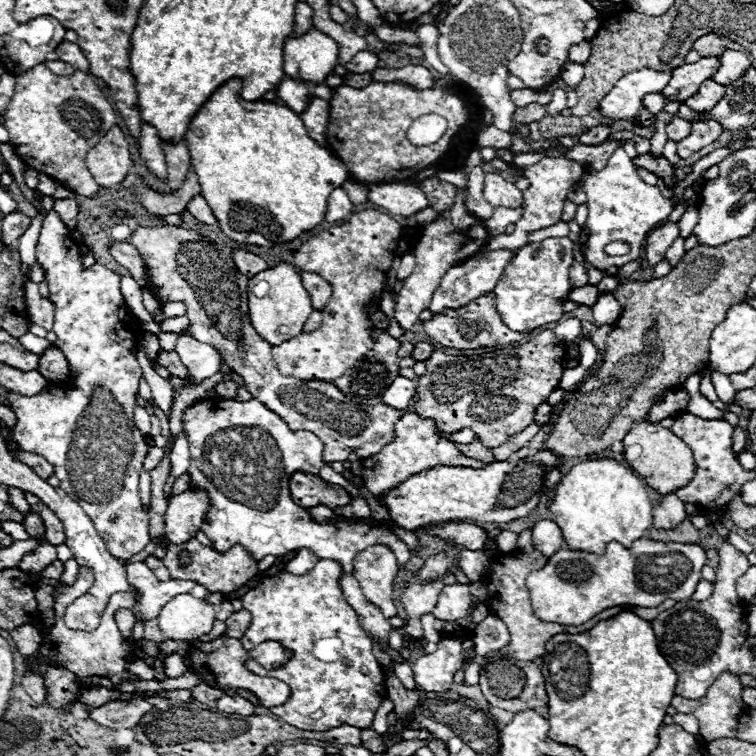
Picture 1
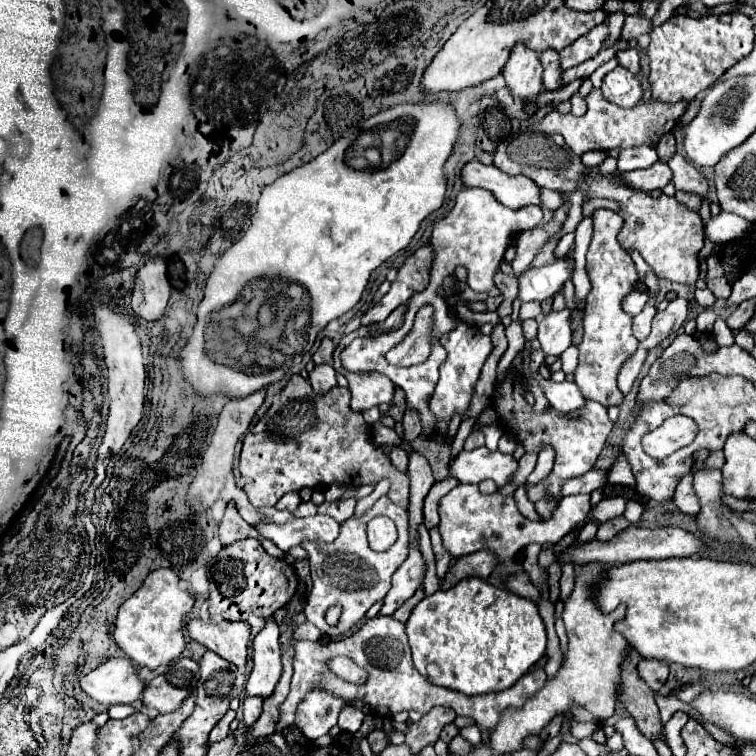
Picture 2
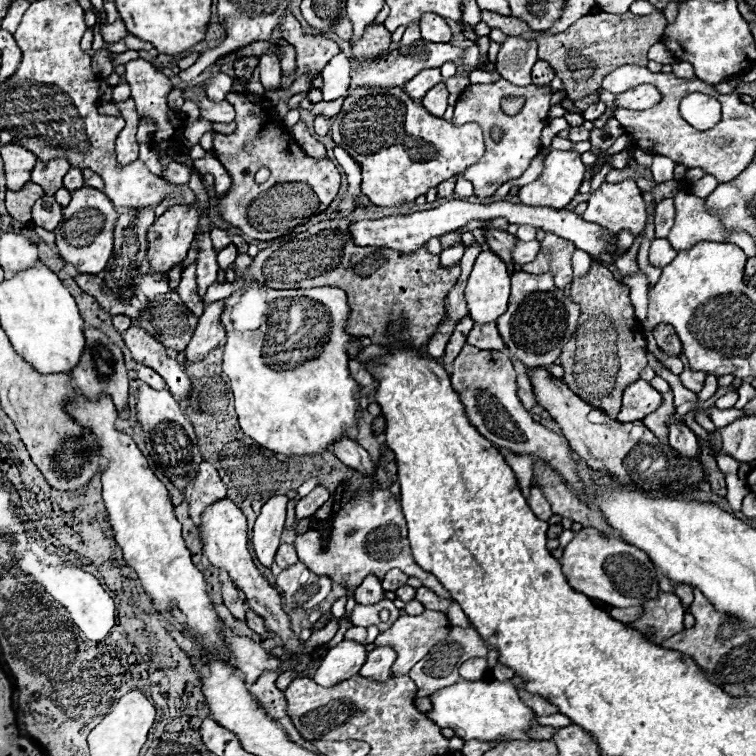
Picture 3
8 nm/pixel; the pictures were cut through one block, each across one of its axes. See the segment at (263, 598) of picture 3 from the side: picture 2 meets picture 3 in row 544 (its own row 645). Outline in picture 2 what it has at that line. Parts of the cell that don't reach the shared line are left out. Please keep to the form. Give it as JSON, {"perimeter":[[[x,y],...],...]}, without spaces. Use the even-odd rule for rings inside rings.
{"perimeter":[[[192,620],[188,624],[188,634],[192,640],[200,642],[208,650],[216,652],[230,664],[244,668],[248,660],[248,640],[250,626],[246,622],[202,622]]]}

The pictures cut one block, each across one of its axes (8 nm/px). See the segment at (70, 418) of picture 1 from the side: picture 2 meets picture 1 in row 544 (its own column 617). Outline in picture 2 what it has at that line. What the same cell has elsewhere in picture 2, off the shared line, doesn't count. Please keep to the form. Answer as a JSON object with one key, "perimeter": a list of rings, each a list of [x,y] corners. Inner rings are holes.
{"perimeter":[[[592,90],[592,94],[586,98],[588,102],[588,112],[584,116],[572,116],[572,114],[560,114],[560,112],[550,112],[538,128],[546,134],[562,134],[566,144],[574,150],[574,154],[584,154],[588,150],[604,150],[608,152],[610,148],[632,148],[632,146],[656,146],[660,136],[672,132],[676,124],[680,122],[684,110],[686,110],[686,100],[678,104],[664,104],[656,100],[640,100],[632,108],[620,108],[612,102],[608,102],[600,90]]]}

